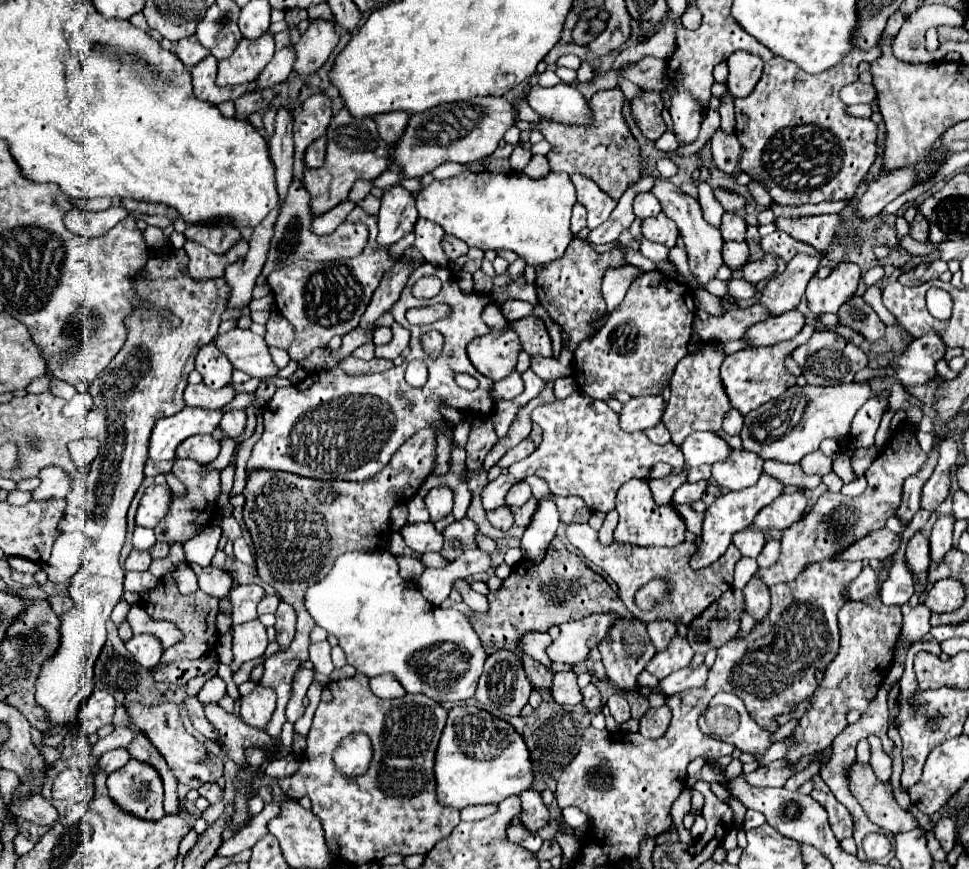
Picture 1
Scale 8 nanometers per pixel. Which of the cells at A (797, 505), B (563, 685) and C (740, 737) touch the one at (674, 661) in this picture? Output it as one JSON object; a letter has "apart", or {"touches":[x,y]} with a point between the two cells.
{"A":"apart","B":"apart","C":"apart"}

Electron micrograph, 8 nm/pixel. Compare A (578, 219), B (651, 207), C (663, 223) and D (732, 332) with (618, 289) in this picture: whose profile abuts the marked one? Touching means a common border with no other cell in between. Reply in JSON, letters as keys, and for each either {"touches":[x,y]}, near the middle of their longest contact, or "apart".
{"A":"apart","B":"apart","C":"apart","D":"apart"}

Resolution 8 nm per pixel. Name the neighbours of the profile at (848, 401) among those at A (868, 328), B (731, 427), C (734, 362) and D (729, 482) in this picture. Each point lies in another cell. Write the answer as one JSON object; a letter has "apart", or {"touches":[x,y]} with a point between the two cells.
{"A":"apart","B":{"touches":[742,425]},"C":{"touches":[769,400]},"D":{"touches":[754,454]}}

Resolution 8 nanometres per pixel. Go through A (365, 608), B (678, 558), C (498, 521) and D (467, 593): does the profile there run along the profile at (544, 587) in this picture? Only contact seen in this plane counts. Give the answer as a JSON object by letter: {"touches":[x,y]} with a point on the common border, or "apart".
{"A":{"touches":[477,635]},"B":{"touches":[621,600]},"C":"apart","D":{"touches":[482,612]}}

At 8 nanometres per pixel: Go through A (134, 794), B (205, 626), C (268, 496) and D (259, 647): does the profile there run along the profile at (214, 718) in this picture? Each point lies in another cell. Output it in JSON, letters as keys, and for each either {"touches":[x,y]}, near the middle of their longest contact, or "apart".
{"A":"apart","B":"apart","C":{"touches":[270,737]},"D":"apart"}

